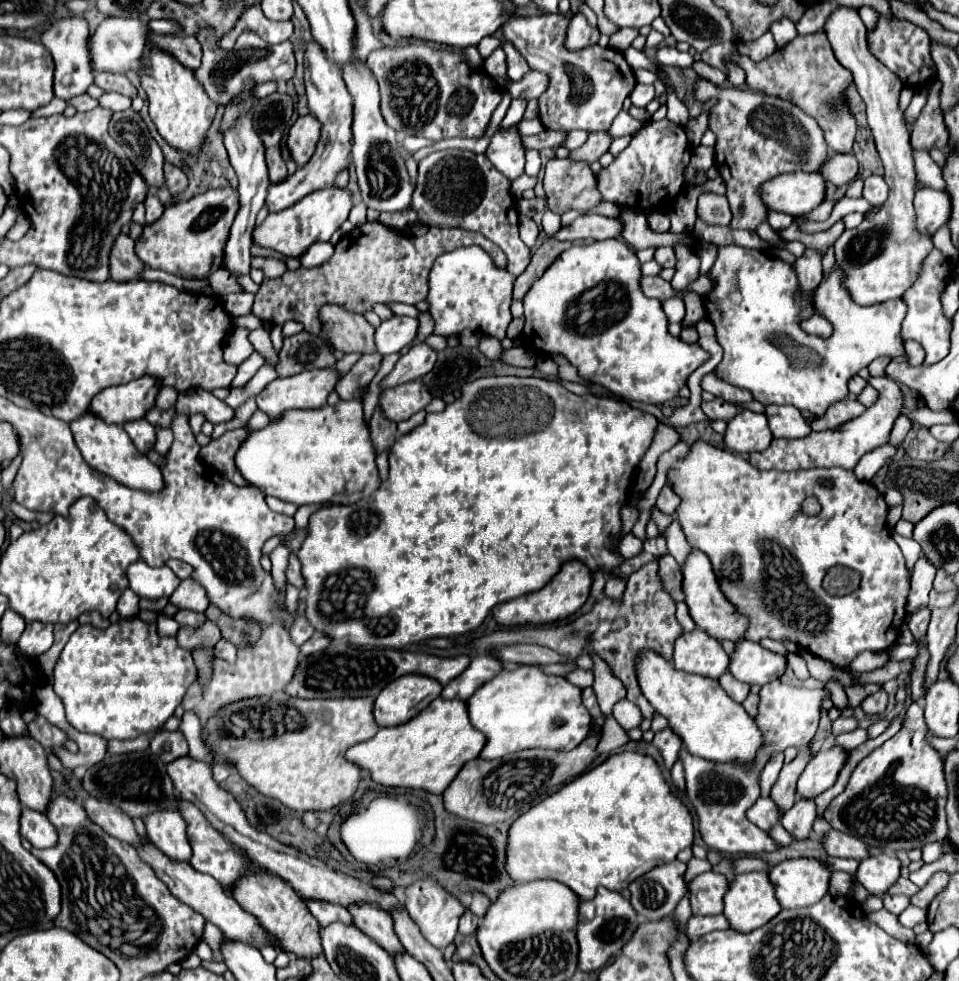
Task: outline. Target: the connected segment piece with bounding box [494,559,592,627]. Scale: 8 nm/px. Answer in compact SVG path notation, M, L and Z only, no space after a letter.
M568 561L562 565L562 569L554 575L554 579L540 591L506 601L498 607L494 607L494 619L502 627L516 627L516 625L542 625L542 623L554 623L558 619L564 619L572 613L576 613L588 599L592 587L592 573L582 561Z

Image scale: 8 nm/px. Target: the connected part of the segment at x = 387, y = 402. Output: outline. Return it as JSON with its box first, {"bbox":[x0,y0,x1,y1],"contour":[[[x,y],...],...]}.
{"bbox":[380,381,432,423],"contour":[[[412,381],[400,387],[392,387],[380,393],[380,411],[388,421],[400,423],[432,401],[432,395],[422,381]]]}

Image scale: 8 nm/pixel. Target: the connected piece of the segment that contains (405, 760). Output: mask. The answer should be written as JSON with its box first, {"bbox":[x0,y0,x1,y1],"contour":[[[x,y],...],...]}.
{"bbox":[346,699,486,795],"contour":[[[434,699],[408,723],[382,727],[372,739],[346,751],[346,759],[372,773],[372,781],[392,787],[424,789],[440,795],[458,775],[464,763],[476,759],[486,745],[486,737],[472,727],[468,705],[462,699]]]}

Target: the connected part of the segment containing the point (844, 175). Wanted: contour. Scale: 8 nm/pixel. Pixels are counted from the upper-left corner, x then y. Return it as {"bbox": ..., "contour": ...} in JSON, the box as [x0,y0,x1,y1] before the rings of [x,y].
{"bbox":[820,153,858,185],"contour":[[[832,153],[820,167],[820,173],[826,181],[834,185],[844,185],[856,179],[858,175],[858,161],[852,153]]]}

